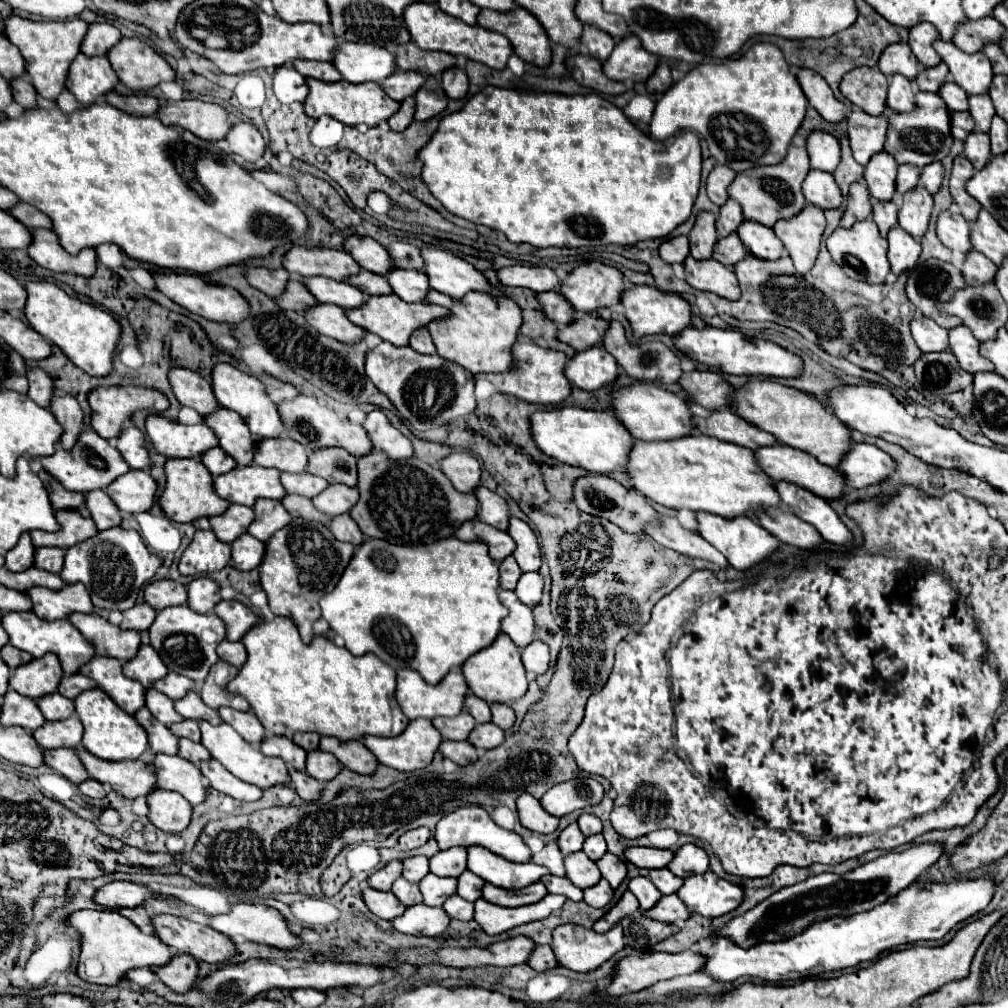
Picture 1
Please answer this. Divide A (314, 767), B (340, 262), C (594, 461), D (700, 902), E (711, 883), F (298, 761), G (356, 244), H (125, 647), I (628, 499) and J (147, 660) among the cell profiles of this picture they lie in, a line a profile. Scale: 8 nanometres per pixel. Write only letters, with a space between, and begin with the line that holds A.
A
B
C
D E
F
G
H
I
J

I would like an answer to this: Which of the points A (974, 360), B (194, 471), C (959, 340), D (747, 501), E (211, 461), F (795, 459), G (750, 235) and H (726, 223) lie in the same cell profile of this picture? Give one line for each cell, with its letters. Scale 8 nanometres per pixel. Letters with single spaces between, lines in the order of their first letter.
A C
B
D
E
F
G
H

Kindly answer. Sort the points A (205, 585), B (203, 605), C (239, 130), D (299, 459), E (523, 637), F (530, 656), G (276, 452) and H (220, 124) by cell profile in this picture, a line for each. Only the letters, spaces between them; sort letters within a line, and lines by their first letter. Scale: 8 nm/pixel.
A B
C
D G
E
F
H

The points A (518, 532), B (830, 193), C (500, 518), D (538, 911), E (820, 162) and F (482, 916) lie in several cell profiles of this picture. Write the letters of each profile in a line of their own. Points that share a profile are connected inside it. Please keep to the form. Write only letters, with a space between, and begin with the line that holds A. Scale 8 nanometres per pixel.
A
B
C
D F
E

